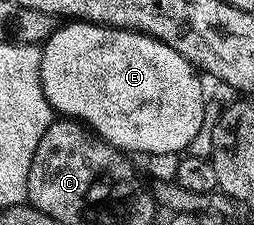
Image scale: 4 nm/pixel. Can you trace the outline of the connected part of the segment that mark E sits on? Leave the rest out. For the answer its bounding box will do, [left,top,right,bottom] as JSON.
[40,21,206,156]

